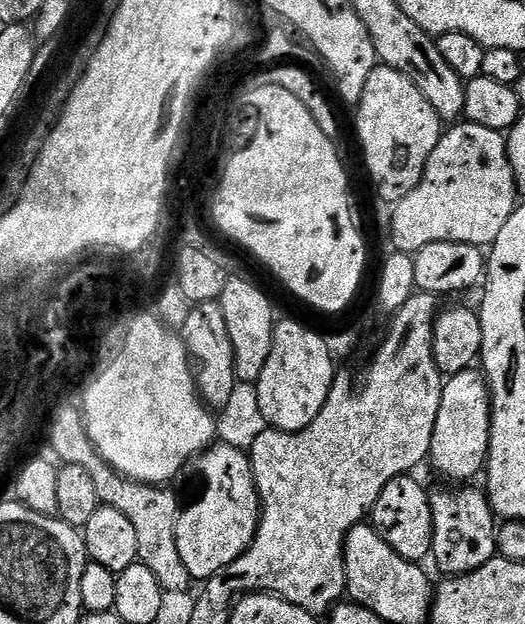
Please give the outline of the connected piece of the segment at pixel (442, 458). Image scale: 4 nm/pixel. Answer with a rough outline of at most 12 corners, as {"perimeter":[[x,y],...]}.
{"perimeter":[[478,368],[447,377],[429,465],[447,481],[484,472],[491,389]]}

